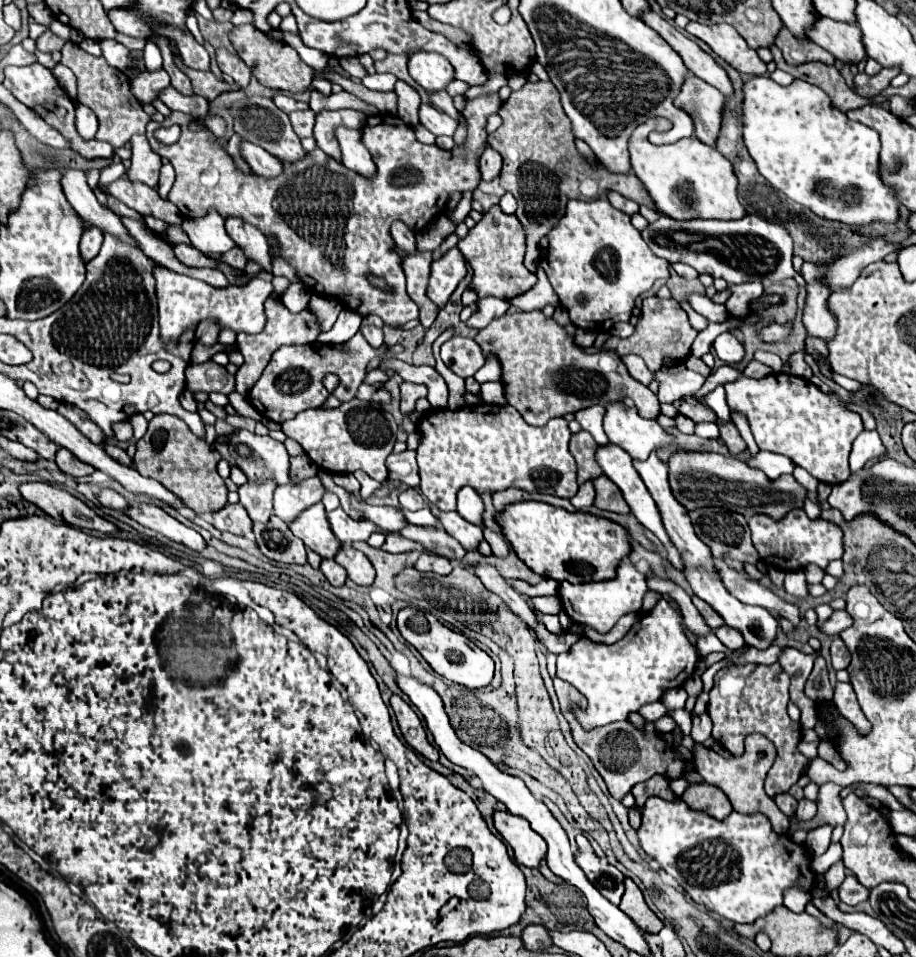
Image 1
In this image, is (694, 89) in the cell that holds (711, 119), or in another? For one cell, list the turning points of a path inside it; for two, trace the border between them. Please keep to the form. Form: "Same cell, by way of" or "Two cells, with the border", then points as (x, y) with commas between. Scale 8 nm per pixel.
Same cell, by way of (699, 104)

